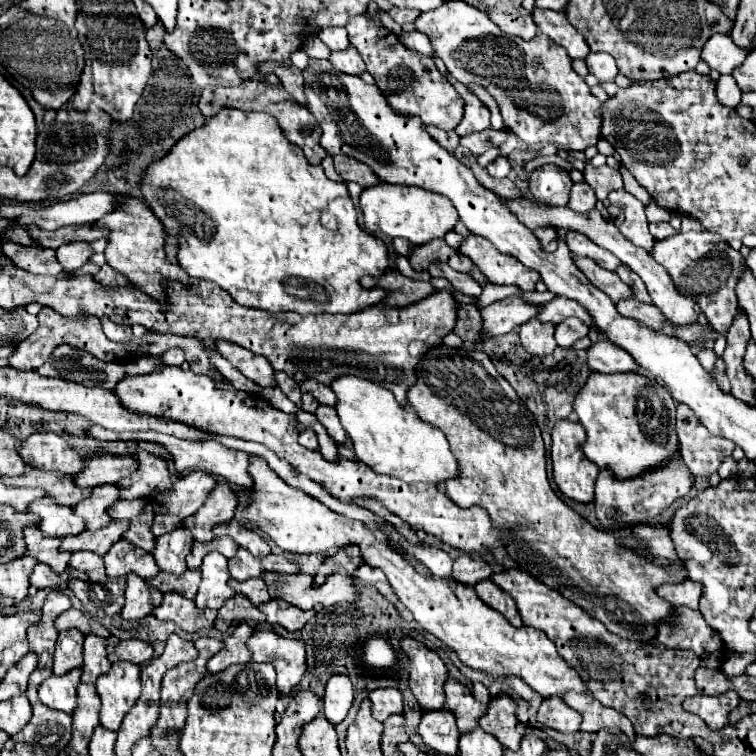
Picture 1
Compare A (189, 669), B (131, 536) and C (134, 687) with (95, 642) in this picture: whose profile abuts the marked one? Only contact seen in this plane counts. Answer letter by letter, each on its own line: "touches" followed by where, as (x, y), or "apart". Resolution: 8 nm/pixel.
A: apart
B: apart
C: touches (104, 673)

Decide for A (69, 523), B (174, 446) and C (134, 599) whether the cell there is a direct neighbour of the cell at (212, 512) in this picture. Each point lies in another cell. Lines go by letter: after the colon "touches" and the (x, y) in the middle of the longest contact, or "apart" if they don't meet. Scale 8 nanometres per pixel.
A: apart
B: touches (228, 484)
C: apart

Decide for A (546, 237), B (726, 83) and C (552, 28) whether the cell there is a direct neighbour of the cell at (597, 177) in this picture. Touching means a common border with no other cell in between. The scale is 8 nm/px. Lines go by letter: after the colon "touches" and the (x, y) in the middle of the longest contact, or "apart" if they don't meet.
A: apart
B: apart
C: apart

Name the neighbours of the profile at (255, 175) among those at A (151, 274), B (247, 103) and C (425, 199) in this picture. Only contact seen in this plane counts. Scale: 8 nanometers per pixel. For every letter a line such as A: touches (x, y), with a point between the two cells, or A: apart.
A: touches (154, 213)
B: touches (278, 127)
C: touches (370, 232)

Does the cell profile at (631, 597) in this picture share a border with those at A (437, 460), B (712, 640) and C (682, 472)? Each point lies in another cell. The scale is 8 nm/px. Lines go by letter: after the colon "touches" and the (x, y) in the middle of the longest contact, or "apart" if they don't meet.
A: touches (446, 439)
B: touches (661, 623)
C: touches (642, 522)

